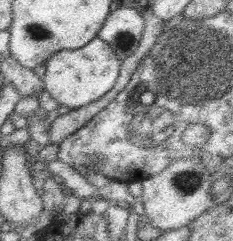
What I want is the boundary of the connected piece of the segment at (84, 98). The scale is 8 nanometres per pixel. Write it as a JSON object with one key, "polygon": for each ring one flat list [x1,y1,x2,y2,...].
{"polygon":[[95,37,82,48,61,50,49,57,45,63,47,72,42,78,44,89,57,103,74,110,97,101,115,86,121,65,122,59,114,52,114,49,100,37]]}

